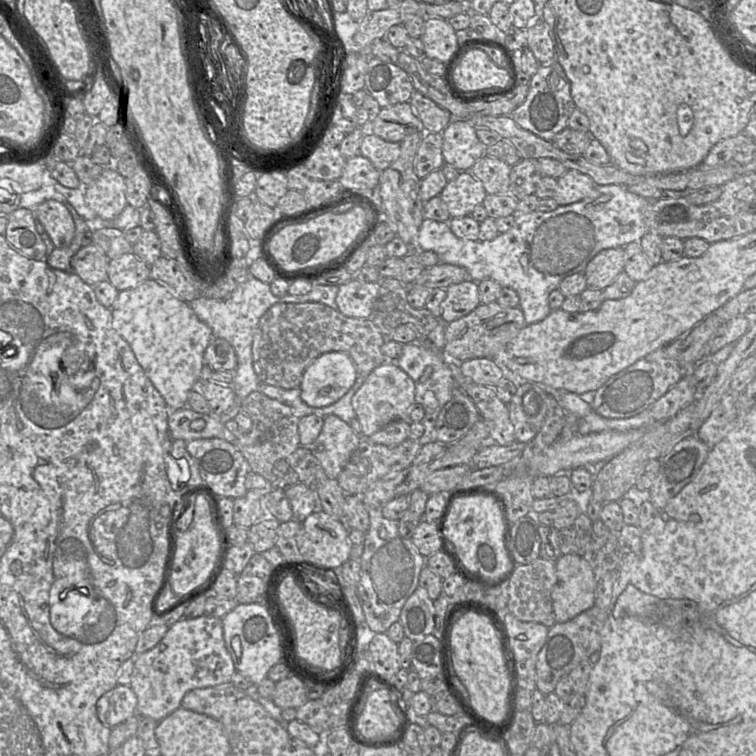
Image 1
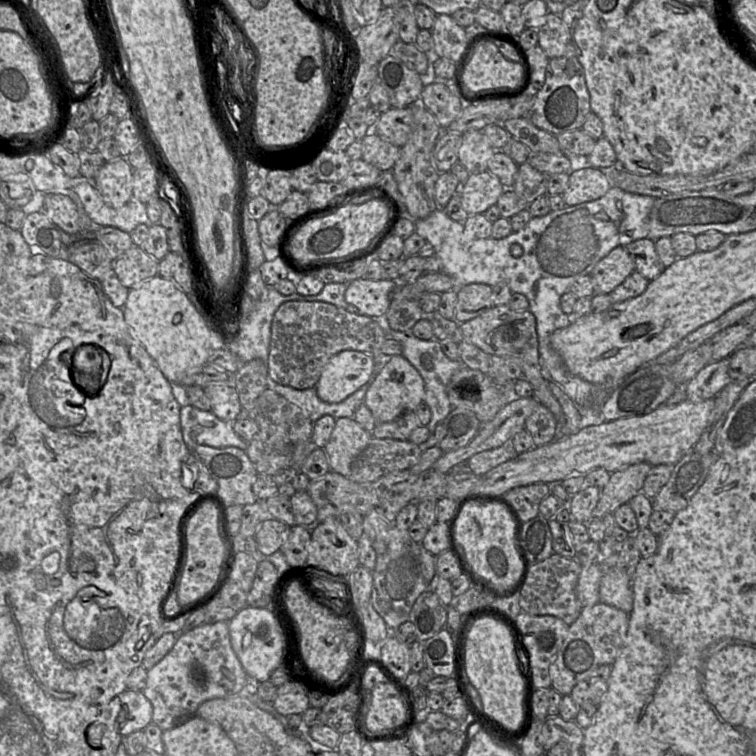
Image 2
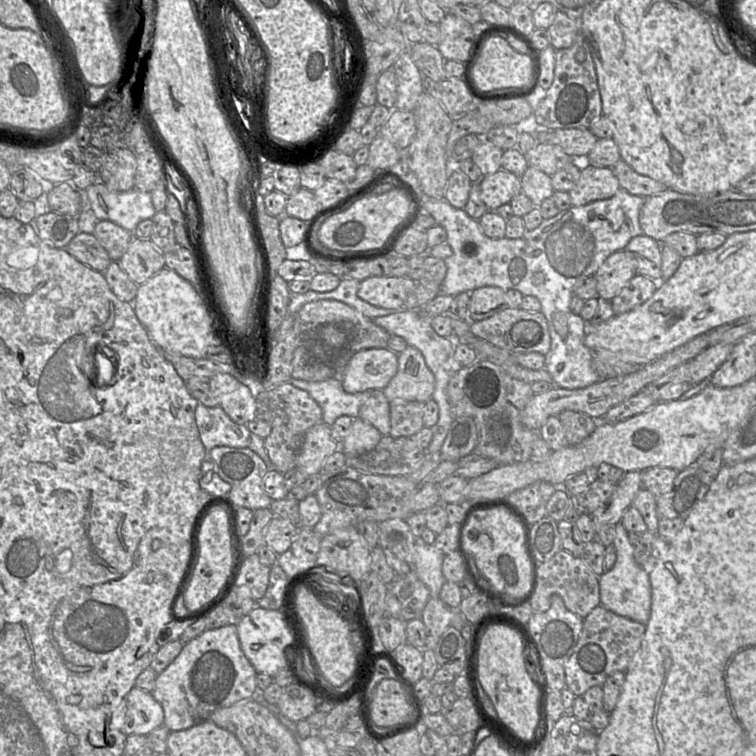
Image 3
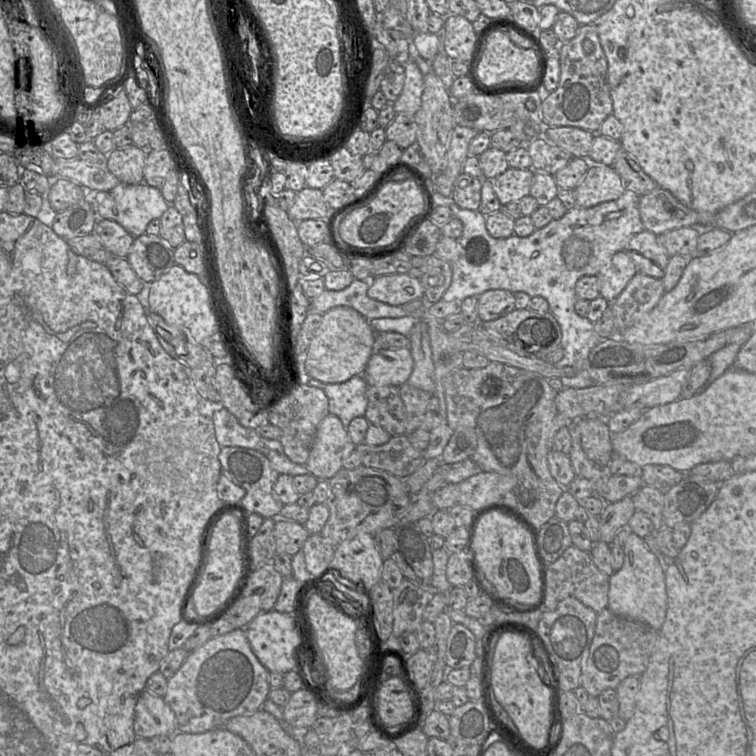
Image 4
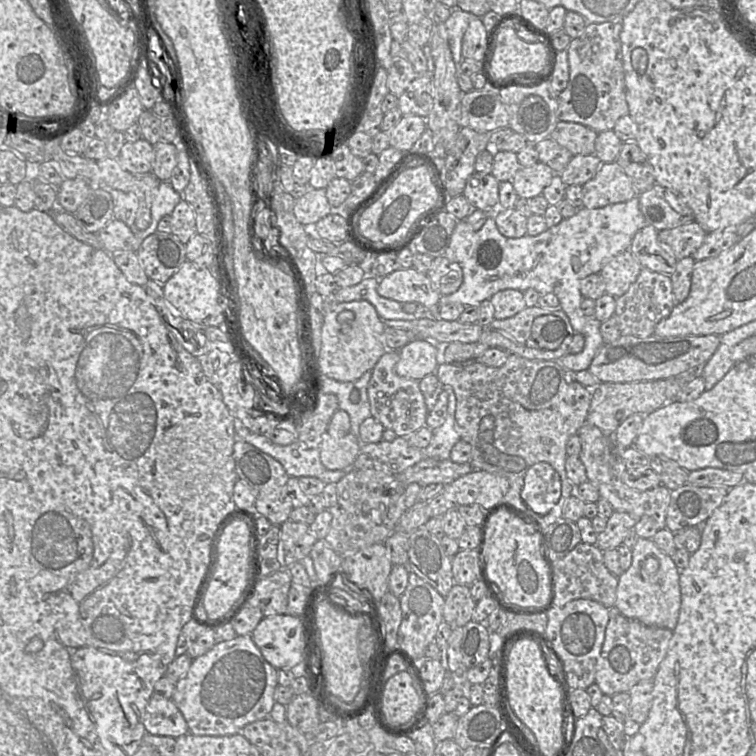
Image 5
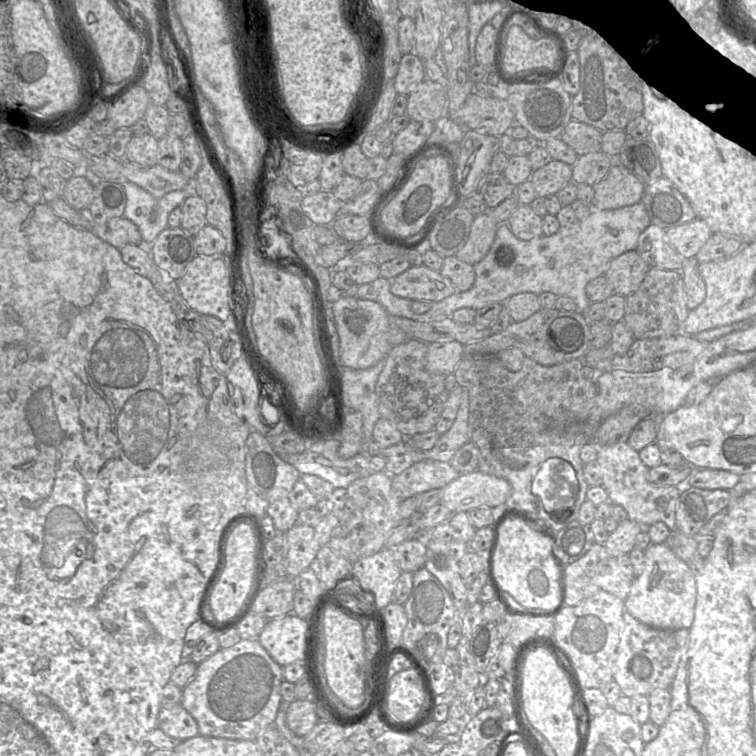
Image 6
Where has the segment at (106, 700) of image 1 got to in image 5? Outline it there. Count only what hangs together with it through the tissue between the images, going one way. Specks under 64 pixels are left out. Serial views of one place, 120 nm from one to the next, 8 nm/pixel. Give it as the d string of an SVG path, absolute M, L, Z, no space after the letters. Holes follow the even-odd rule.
M153 694L145 710L145 729L151 735L179 738L189 733L187 722L172 699Z

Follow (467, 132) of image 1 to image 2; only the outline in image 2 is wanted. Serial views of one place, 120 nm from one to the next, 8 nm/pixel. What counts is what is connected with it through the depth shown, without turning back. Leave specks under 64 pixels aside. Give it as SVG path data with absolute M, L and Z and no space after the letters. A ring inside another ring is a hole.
M468 131L462 135L458 161L470 174L480 173L487 170L488 162L495 151L482 131Z

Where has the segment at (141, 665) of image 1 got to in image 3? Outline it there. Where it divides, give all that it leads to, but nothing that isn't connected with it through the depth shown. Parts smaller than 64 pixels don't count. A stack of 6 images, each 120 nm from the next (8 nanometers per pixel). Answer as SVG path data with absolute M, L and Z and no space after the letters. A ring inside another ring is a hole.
M236 624L203 632L184 645L175 660L156 677L152 696L164 711L163 725L169 731L188 729L220 708L257 695L257 672L244 655Z

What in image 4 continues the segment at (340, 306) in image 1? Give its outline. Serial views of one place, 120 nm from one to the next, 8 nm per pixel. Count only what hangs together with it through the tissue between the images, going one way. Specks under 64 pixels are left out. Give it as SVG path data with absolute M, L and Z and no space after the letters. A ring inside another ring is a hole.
M394 273L374 277L369 281L367 295L374 300L399 306L424 297L420 279L409 273Z

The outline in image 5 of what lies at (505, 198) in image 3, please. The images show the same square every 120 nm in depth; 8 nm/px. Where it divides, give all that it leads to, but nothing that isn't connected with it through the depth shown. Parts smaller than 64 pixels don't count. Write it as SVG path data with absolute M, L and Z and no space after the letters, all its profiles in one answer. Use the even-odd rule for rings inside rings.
M538 162L529 167L521 167L511 183L519 198L531 199L541 195L556 174L559 173L554 172L548 165Z

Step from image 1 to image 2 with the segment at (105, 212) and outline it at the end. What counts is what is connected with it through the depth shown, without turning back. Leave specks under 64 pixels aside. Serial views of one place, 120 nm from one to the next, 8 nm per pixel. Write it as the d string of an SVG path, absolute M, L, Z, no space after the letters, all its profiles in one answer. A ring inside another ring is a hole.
M125 157L105 162L93 178L104 201L120 208L132 199L133 169Z

